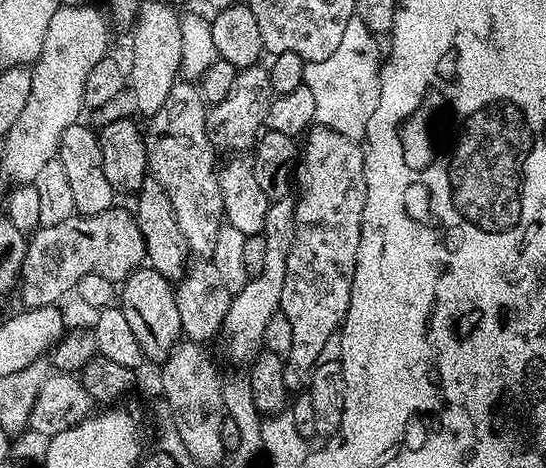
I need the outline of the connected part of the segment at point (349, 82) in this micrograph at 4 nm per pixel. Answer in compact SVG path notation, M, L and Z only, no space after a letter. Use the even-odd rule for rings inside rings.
M355 16L343 31L339 48L335 48L327 60L305 63L304 86L311 88L315 99L313 121L316 125L331 128L339 132L339 136L347 136L358 143L364 139L371 112L375 112L375 104L379 104L383 46L377 42L380 42L378 35Z

